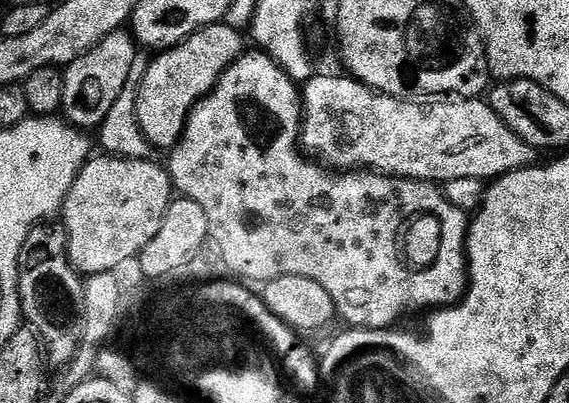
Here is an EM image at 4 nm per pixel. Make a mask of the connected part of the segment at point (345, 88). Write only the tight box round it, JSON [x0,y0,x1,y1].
[300,75,536,183]

